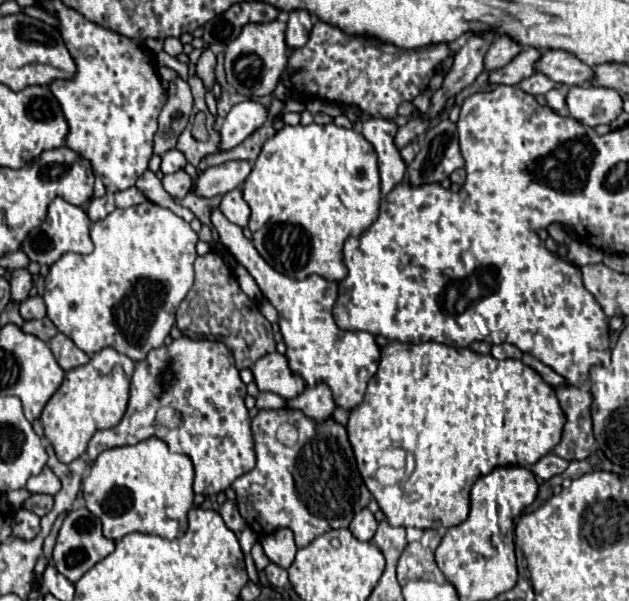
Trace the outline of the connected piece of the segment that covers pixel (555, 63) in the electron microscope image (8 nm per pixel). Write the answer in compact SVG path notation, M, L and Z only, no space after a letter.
M546 50L536 70L566 86L584 86L594 80L594 68L566 50Z

